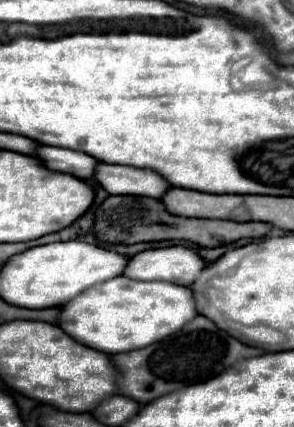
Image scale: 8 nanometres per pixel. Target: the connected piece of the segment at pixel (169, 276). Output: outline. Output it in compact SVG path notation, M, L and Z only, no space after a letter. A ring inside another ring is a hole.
M167 246L139 252L131 258L123 276L135 280L167 280L191 286L209 264L189 246Z

